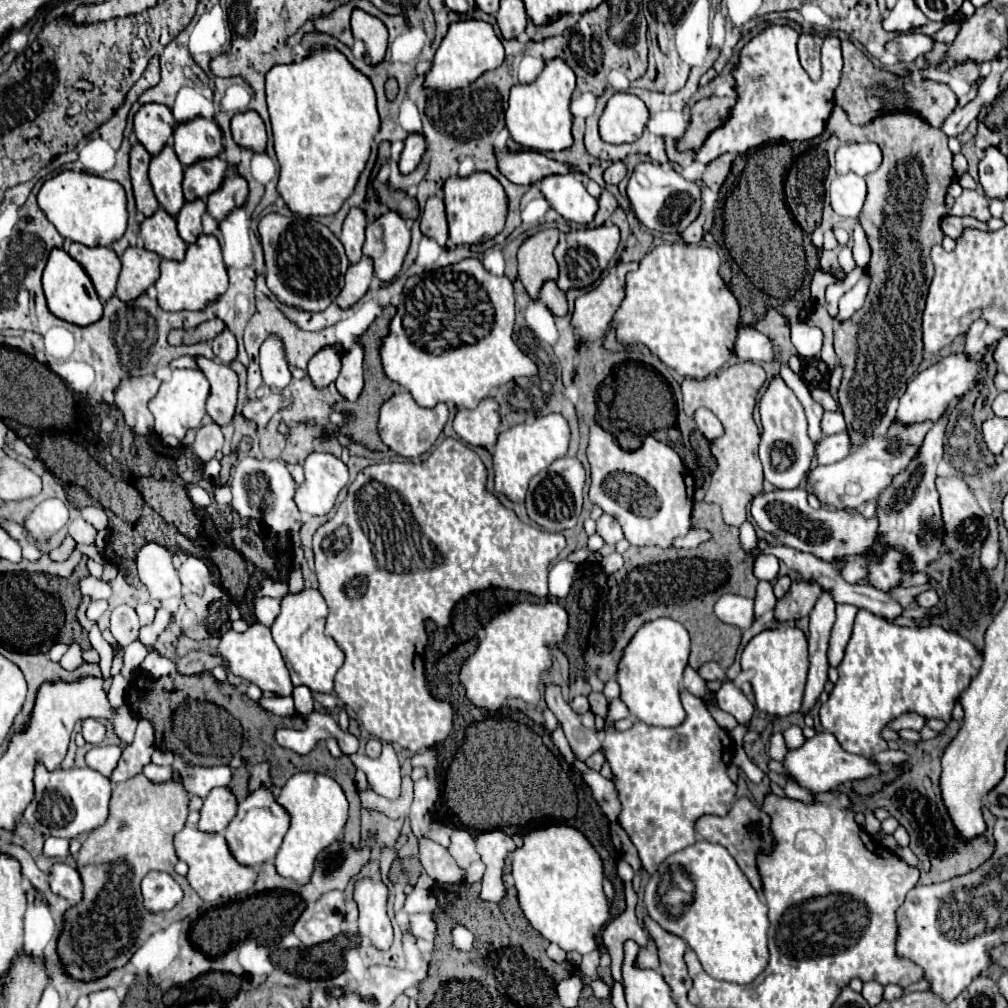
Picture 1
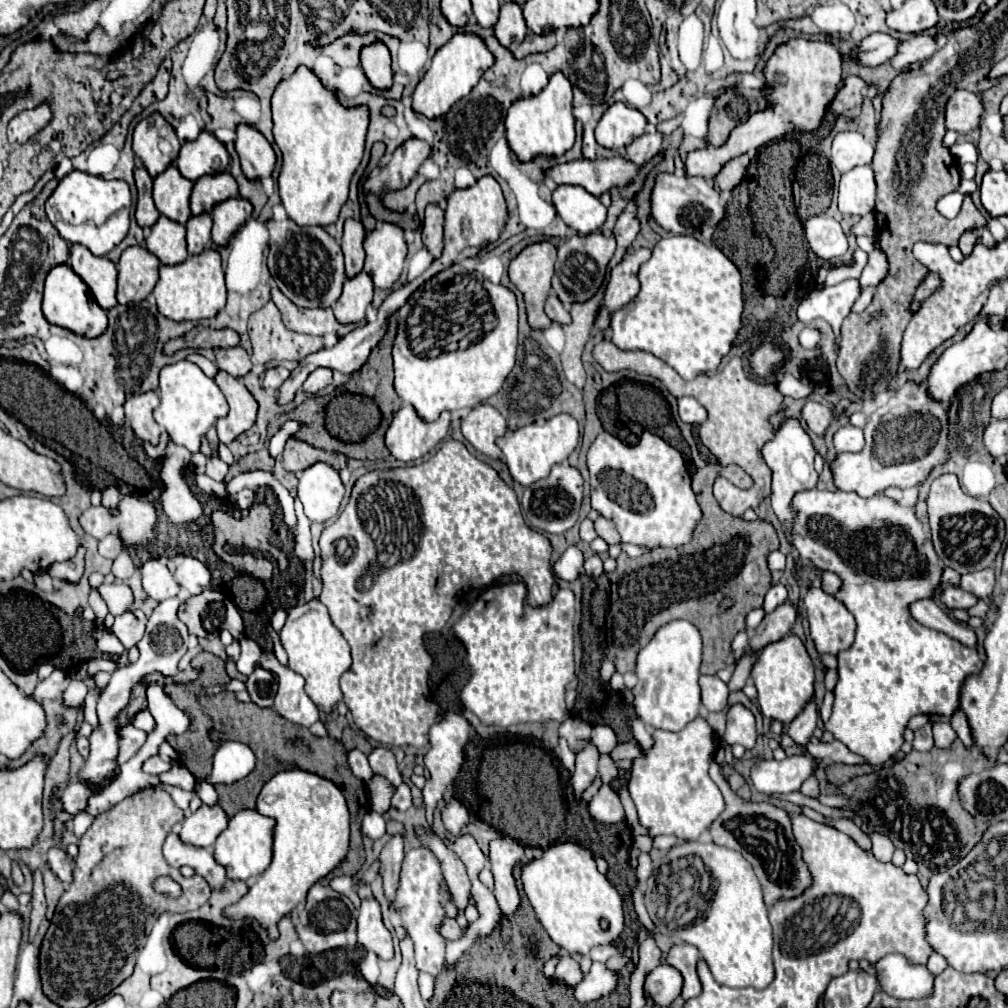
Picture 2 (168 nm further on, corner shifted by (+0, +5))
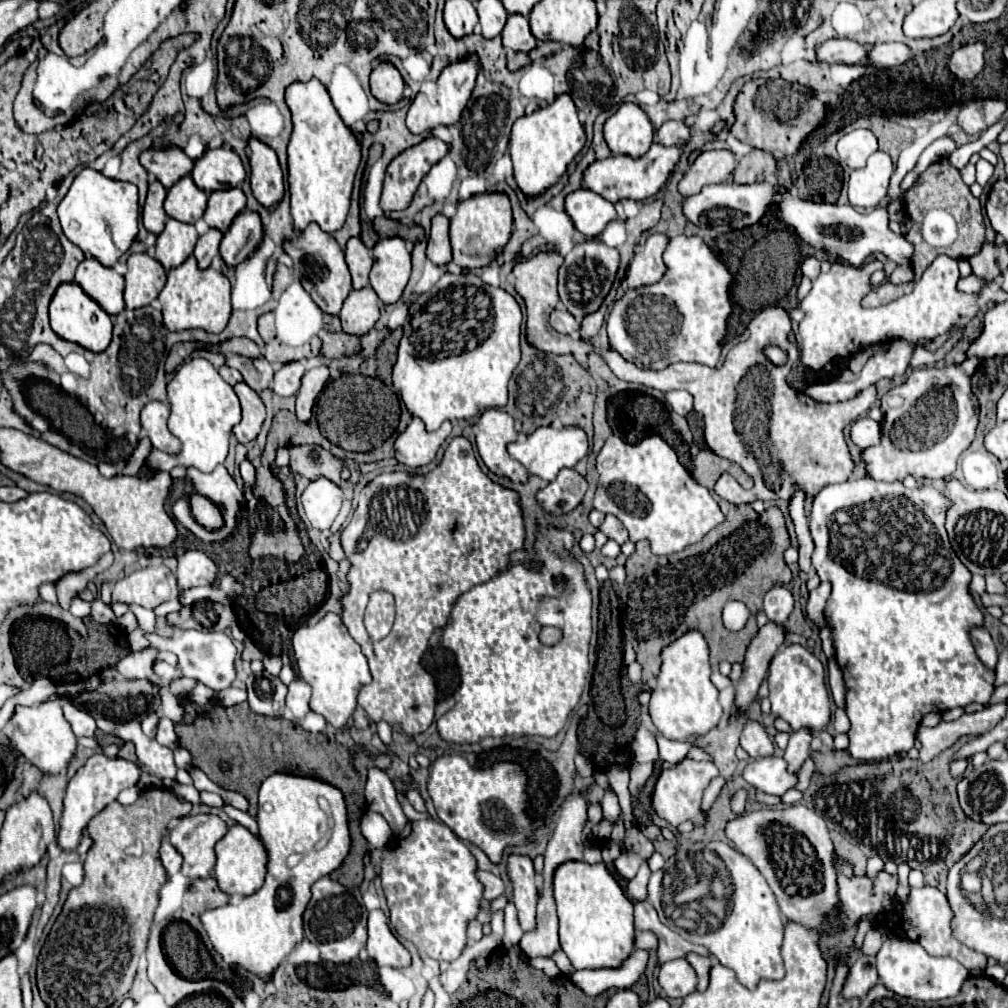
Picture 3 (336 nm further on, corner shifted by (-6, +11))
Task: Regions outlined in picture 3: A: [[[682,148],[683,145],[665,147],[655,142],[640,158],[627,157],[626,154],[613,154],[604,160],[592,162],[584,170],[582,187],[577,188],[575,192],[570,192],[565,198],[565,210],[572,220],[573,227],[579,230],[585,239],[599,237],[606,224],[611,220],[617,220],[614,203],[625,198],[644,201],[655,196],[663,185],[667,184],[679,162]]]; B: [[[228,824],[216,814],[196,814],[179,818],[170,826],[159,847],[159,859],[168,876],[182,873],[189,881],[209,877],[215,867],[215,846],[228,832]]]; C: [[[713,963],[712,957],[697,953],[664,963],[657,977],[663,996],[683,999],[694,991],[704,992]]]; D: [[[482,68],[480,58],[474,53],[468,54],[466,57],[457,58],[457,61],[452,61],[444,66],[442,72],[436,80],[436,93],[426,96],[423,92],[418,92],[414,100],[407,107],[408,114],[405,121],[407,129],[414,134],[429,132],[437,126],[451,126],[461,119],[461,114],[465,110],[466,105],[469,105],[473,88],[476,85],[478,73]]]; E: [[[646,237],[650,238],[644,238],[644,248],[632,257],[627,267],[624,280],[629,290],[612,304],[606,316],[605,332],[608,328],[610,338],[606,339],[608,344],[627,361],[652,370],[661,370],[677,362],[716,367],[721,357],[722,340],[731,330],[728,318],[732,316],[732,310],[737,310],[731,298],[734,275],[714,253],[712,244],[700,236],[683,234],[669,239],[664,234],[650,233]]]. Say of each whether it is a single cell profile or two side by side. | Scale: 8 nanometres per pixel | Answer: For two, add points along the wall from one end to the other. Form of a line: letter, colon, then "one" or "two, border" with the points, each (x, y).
A: two, border (582, 187), (587, 187), (599, 193), (613, 204)
B: two, border (168, 833), (170, 843), (181, 855), (181, 872)
C: two, border (685, 957), (696, 975), (695, 990)
D: one
E: two, border (669, 239), (661, 255), (665, 272), (653, 283), (629, 290)

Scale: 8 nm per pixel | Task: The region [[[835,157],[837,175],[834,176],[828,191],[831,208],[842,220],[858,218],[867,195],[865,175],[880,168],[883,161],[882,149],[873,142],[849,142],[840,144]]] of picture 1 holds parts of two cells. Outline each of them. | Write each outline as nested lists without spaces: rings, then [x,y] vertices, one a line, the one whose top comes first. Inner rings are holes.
[[[873,142],[840,144],[835,157],[837,175],[851,172],[863,178],[878,170],[883,161],[882,149]]]
[[[851,172],[835,175],[828,195],[831,208],[842,220],[858,218],[867,195],[865,178]]]

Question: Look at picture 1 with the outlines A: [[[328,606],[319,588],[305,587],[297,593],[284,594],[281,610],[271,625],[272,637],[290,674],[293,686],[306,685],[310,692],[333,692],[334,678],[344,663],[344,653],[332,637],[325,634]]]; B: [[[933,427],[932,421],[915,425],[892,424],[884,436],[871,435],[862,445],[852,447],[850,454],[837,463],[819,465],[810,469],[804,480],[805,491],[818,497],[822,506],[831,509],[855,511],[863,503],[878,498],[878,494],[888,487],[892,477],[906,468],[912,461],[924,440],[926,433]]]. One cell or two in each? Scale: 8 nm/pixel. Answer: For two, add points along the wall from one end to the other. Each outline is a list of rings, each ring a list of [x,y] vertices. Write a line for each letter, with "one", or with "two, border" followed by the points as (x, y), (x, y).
A: one
B: one

